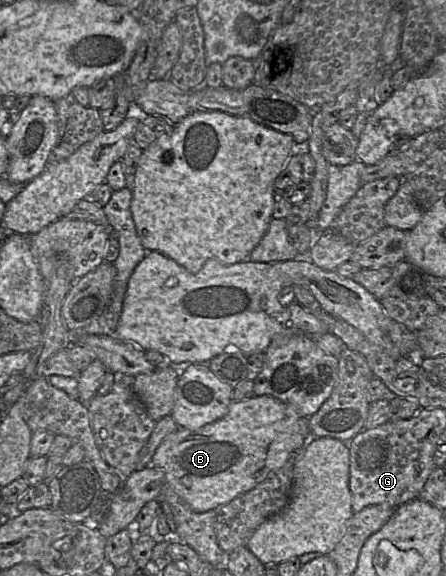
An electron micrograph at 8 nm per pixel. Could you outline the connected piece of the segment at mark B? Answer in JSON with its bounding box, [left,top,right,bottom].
[151,395,313,513]

